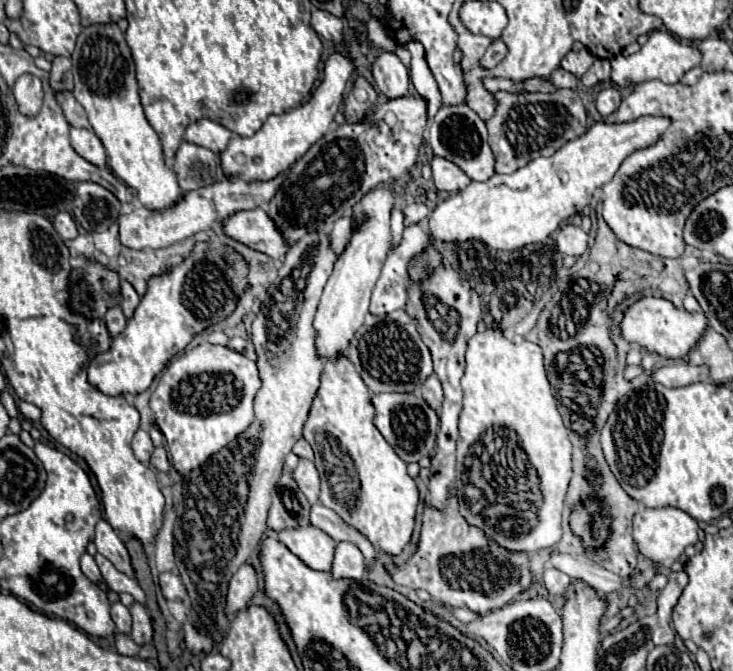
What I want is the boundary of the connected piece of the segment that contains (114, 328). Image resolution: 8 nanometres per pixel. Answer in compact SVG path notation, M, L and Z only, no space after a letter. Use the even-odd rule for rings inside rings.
M114 306L114 308L110 308L110 312L106 312L104 322L106 322L108 332L110 332L112 336L116 336L118 332L124 330L124 326L126 326L126 316L122 314L120 306Z

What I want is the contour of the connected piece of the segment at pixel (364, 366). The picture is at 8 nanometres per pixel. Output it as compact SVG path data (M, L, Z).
M394 310L388 316L366 314L364 324L356 330L350 340L348 350L344 352L356 370L360 372L364 384L370 392L418 392L422 382L432 374L430 350L422 342L414 320L404 310Z

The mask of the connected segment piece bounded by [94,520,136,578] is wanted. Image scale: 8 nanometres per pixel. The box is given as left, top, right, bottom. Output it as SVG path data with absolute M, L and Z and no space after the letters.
M100 520L96 524L96 540L94 540L94 544L96 544L98 552L102 556L106 556L114 564L114 568L118 572L126 574L128 578L136 578L124 542L120 540L120 536L114 532L114 528L106 520Z

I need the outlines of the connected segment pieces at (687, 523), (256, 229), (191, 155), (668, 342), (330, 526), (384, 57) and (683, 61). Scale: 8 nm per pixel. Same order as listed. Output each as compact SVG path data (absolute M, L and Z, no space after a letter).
M664 506L664 508L642 508L636 516L634 516L634 542L640 550L640 554L656 564L660 564L662 568L670 568L674 560L680 558L680 554L688 548L694 546L698 542L698 522L688 516L686 512L672 508L672 506Z
M264 208L236 212L222 222L222 228L226 236L272 258L284 258L284 254L288 252L286 240L278 236L278 228L274 228L274 220L266 216Z
M182 142L174 156L172 166L176 172L178 184L184 192L198 190L214 182L214 176L218 170L218 154L214 154L204 146Z
M640 298L638 302L634 302L630 308L626 308L624 312L624 320L622 320L622 334L628 342L632 344L640 344L642 348L656 352L660 356L666 358L686 358L690 354L690 350L694 348L694 344L698 344L698 340L702 338L702 332L708 328L708 320L704 316L704 312L686 312L686 310L678 310L674 308L668 300L664 298Z
M314 504L312 514L310 514L310 522L316 528L322 528L322 532L326 532L336 542L342 542L342 540L354 542L360 548L360 552L364 554L368 566L374 562L376 550L372 548L370 540L366 540L366 536L362 536L360 532L354 532L354 528L350 528L350 524L344 522L334 510L330 510L330 508L322 506L322 504Z
M380 52L372 62L376 88L386 98L400 98L408 94L408 68L394 52Z
M655 30L648 36L648 42L630 56L614 56L610 60L611 80L620 88L626 88L628 84L642 84L646 80L662 80L664 84L676 84L684 72L698 66L702 60L702 52L695 45L681 43L666 30Z

